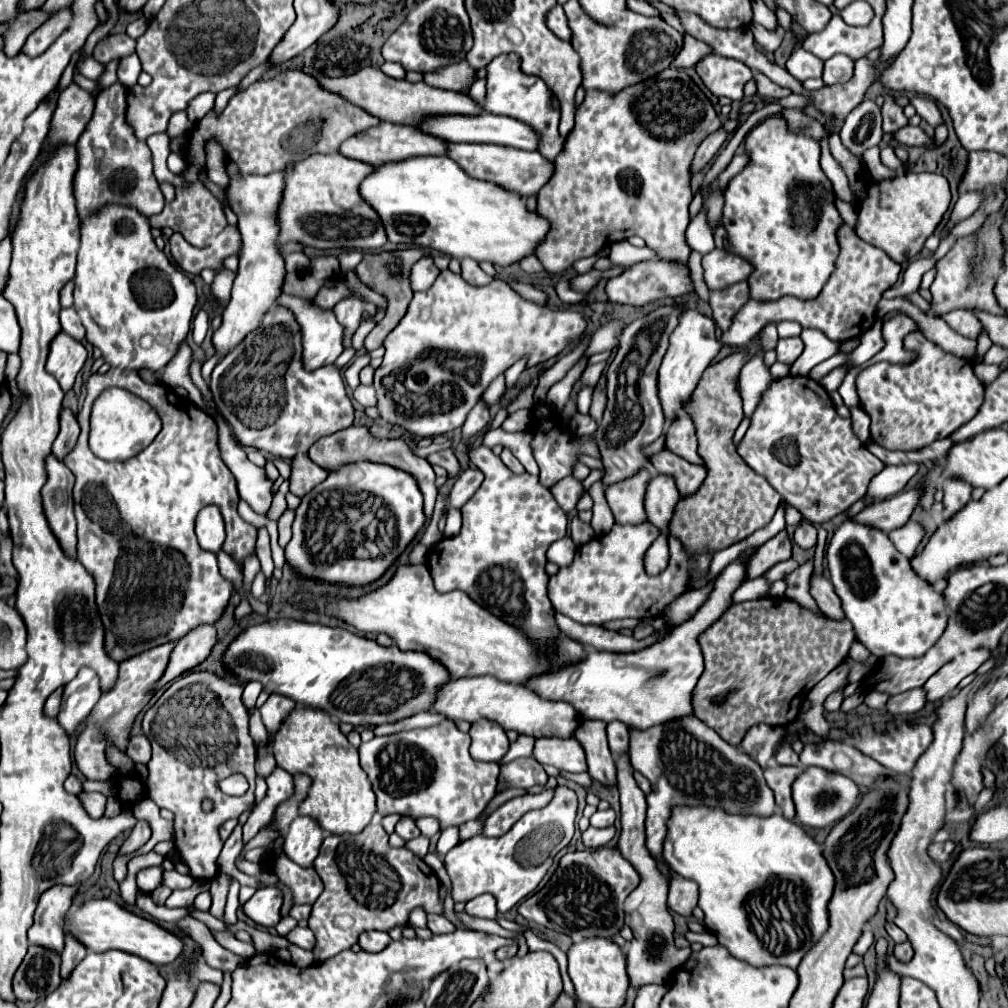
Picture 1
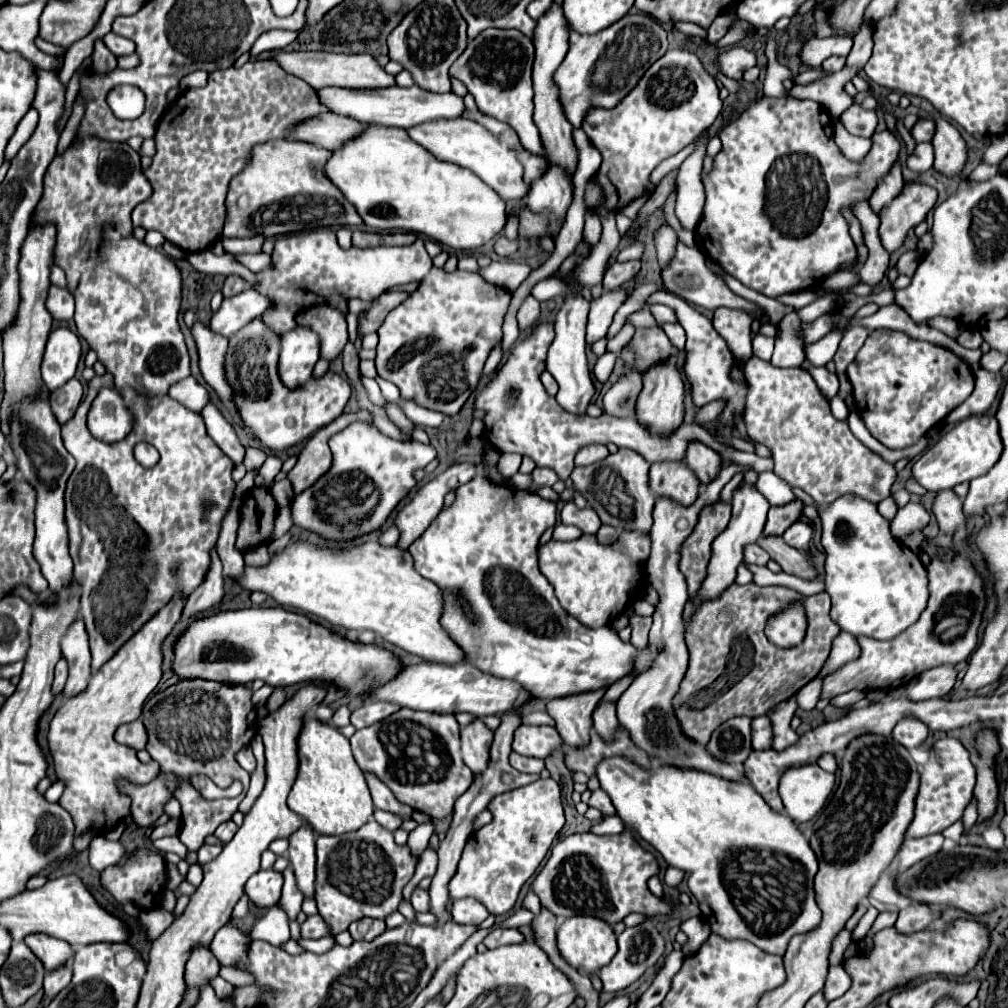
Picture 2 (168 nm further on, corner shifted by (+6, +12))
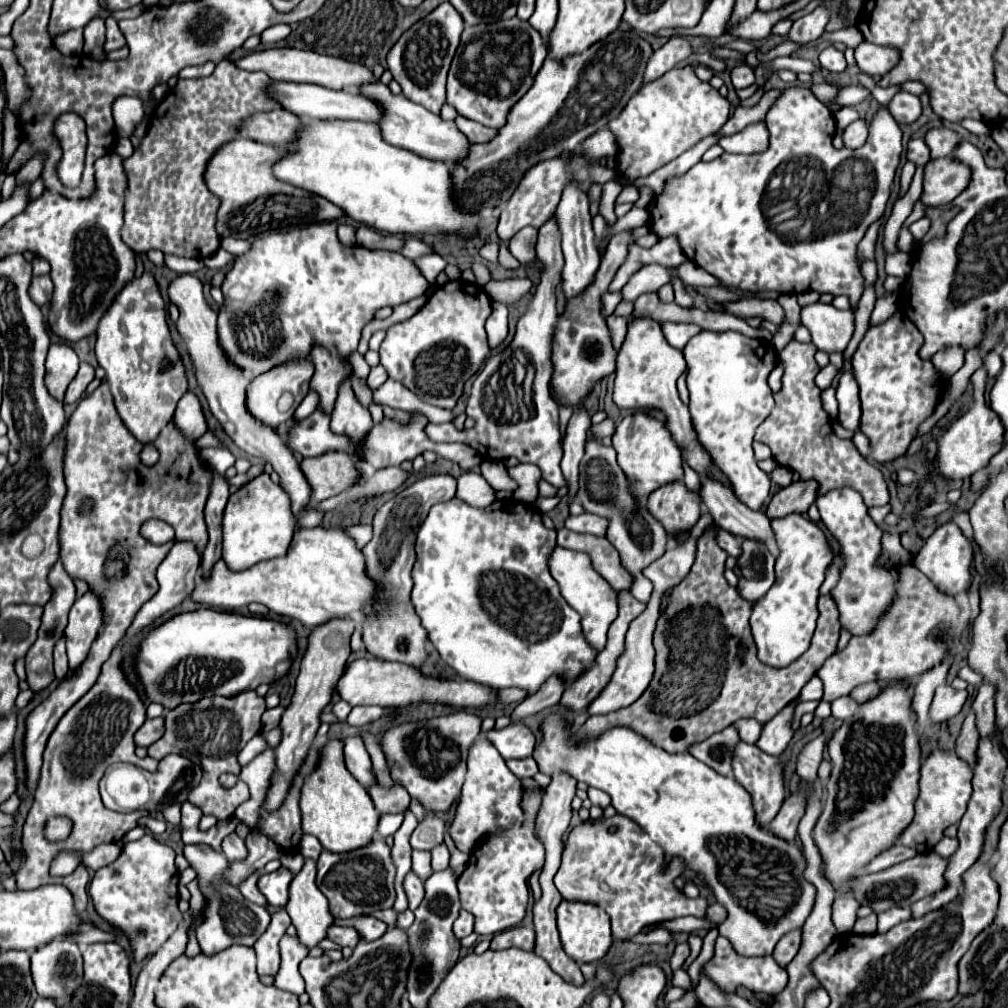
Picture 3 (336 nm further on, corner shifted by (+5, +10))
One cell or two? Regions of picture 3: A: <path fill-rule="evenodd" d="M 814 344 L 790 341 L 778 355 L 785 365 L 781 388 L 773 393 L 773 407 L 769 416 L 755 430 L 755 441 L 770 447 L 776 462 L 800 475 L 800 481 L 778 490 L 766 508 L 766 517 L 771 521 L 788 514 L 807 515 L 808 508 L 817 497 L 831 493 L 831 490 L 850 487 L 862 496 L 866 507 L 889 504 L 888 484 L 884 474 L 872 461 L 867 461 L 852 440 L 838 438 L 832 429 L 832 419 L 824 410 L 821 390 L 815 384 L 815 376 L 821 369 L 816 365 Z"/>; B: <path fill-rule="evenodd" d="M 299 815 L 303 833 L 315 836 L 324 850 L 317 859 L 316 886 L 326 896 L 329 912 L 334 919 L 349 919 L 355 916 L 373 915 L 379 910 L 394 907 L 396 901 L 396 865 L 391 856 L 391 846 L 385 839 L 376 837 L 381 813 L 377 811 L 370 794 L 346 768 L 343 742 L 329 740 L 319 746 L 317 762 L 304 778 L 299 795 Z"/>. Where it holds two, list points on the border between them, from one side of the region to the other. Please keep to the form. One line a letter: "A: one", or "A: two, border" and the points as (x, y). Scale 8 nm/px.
A: two, border (800, 481), (813, 480), (817, 484), (817, 496)
B: two, border (376, 837), (373, 837), (364, 845), (348, 851), (336, 852), (324, 849)

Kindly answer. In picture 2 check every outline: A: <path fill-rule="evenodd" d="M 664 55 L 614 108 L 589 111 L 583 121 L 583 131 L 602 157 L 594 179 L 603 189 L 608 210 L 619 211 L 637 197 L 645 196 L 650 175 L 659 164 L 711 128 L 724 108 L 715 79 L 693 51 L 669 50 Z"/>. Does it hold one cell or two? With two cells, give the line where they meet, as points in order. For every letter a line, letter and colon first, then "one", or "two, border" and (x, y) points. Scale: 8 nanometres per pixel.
A: one

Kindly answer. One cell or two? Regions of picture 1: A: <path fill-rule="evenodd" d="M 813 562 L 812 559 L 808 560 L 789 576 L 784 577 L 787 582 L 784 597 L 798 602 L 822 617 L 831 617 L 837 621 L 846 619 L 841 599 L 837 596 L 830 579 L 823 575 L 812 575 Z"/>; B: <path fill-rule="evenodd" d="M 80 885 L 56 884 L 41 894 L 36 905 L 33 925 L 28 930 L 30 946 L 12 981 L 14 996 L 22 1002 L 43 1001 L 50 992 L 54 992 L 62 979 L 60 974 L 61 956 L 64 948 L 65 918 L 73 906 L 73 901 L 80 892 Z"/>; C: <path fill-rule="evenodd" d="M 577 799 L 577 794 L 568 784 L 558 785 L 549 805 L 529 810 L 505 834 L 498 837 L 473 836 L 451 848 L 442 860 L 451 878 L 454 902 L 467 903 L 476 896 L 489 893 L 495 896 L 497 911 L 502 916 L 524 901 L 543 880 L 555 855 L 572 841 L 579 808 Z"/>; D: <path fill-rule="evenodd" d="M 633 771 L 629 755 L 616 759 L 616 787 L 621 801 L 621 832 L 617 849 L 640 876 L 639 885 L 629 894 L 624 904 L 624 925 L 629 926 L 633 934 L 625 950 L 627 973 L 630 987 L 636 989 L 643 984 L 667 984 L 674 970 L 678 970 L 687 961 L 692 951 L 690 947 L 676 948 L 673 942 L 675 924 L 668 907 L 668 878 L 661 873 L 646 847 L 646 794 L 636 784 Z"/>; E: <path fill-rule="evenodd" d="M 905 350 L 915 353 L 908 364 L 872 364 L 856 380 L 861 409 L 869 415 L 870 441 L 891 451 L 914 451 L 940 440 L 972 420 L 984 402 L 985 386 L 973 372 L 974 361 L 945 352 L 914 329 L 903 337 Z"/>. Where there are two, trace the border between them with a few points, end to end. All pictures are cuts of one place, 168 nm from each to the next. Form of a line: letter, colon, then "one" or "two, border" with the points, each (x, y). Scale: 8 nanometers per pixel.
A: two, border (813, 576), (809, 580), (808, 591), (824, 616)
B: two, border (30, 943), (47, 947), (59, 953)
C: one
D: one
E: one

